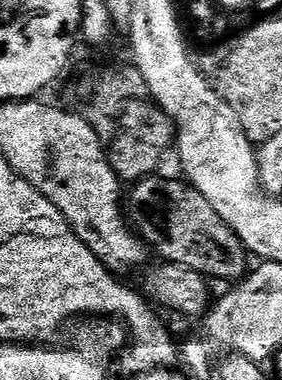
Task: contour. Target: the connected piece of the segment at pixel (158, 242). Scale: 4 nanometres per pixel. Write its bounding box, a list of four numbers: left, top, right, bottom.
[124,176,248,283]

